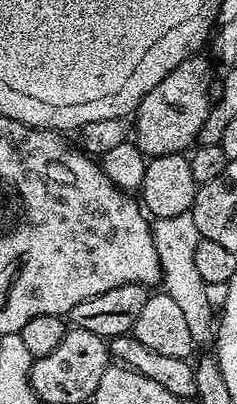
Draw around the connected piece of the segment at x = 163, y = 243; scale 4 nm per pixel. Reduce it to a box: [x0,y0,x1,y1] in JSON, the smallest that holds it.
[152,214,215,345]

